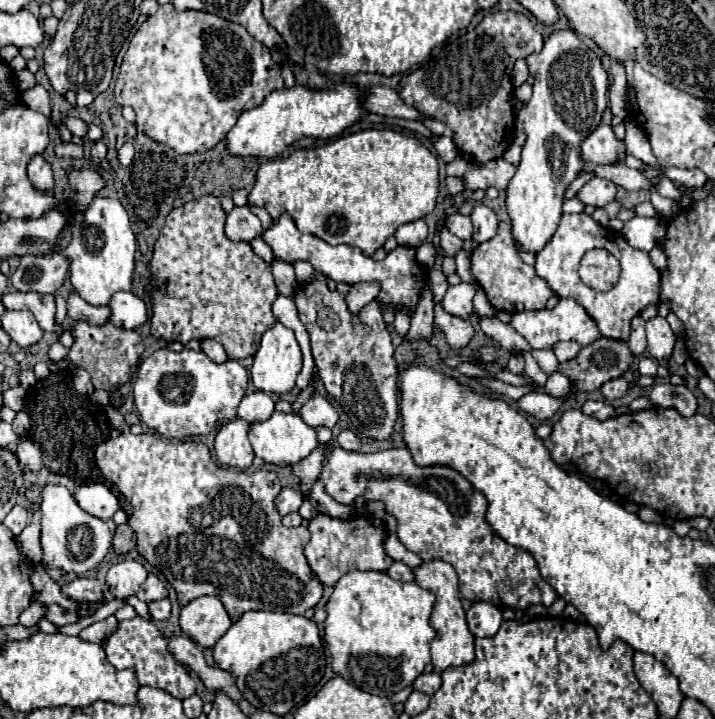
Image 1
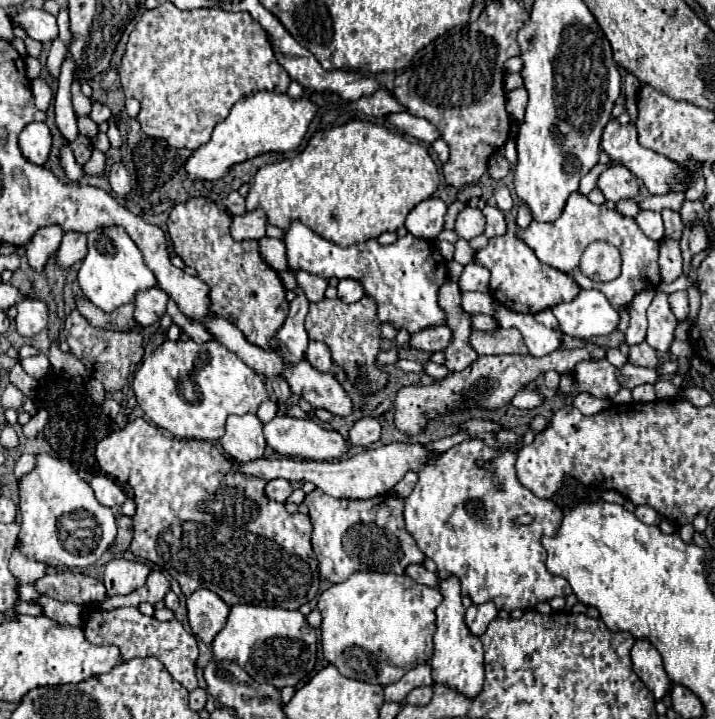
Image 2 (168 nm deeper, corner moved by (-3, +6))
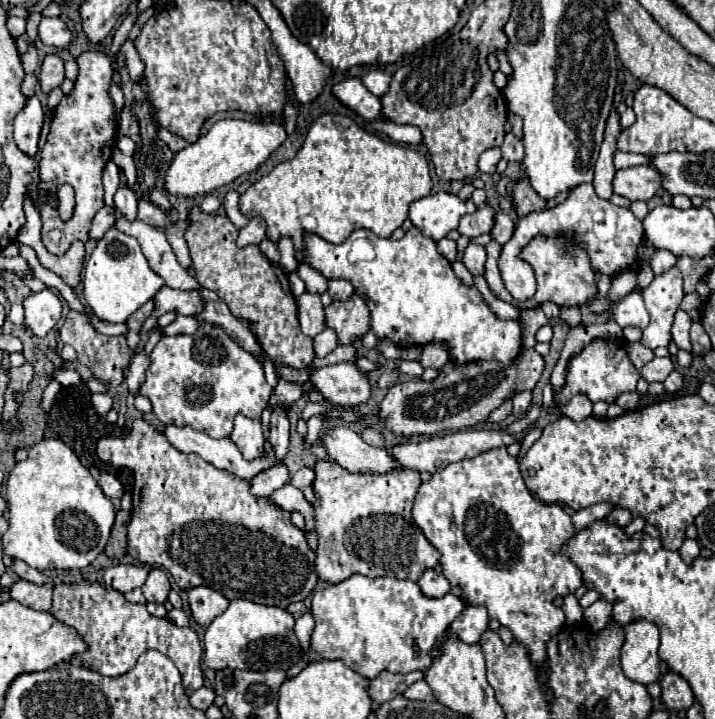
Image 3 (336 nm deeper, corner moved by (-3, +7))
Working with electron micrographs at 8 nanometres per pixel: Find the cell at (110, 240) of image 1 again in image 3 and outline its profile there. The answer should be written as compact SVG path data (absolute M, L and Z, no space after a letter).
M109 228L107 234L97 242L83 274L85 300L91 310L107 322L125 322L141 304L151 300L159 288L163 288L163 284L165 282L149 268L139 242L115 228Z

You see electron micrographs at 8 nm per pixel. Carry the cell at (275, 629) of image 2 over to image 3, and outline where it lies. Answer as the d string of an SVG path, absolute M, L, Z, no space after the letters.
M233 600L229 608L217 616L205 632L205 656L203 662L213 668L239 668L253 672L289 670L295 666L305 650L293 632L295 618L291 612L277 606L261 606L251 600Z

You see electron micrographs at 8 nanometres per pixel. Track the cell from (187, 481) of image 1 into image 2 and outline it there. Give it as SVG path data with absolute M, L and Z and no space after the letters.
M133 419L127 423L125 429L107 435L105 439L101 439L97 443L97 451L95 457L99 455L99 467L107 473L107 475L117 475L119 479L125 479L133 491L135 491L135 503L137 503L137 511L135 511L135 535L131 541L131 553L135 557L141 559L149 559L155 565L159 565L161 569L165 567L169 571L169 575L181 585L183 595L191 595L195 589L205 587L213 593L217 593L227 605L235 605L235 603L249 603L249 605L263 605L263 607L281 607L281 609L299 609L303 603L309 603L317 591L319 591L319 571L317 571L317 559L313 555L311 549L311 519L309 515L291 515L285 511L283 503L275 503L271 499L265 497L265 479L257 479L257 477L245 477L241 475L237 469L233 469L229 465L229 461L225 459L225 455L219 451L219 447L211 441L199 441L199 439L177 439L171 435L165 435L159 427L149 425L145 419Z

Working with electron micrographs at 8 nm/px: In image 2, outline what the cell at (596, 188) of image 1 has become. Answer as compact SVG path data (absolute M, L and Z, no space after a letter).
M613 165L601 173L597 189L601 189L605 199L617 203L621 199L633 199L639 193L639 181L627 171L627 167Z

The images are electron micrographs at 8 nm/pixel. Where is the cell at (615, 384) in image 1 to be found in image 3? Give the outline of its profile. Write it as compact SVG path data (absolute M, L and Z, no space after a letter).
M653 358L641 368L641 378L647 382L663 382L671 372L671 358Z

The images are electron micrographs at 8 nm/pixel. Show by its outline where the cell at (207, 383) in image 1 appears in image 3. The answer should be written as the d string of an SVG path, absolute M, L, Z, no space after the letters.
M205 322L191 336L161 338L149 360L151 364L139 394L149 398L153 414L163 424L175 424L179 428L193 426L209 432L213 438L223 438L233 430L235 414L261 418L271 398L271 386L265 382L261 362L235 346L223 330Z

